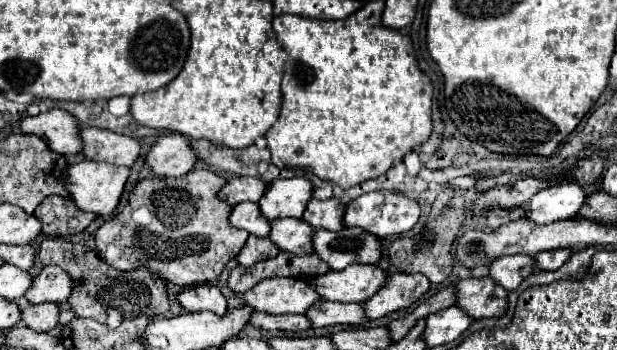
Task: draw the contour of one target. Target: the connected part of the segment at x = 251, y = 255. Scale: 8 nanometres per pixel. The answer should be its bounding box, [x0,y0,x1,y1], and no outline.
[236,235,280,267]

